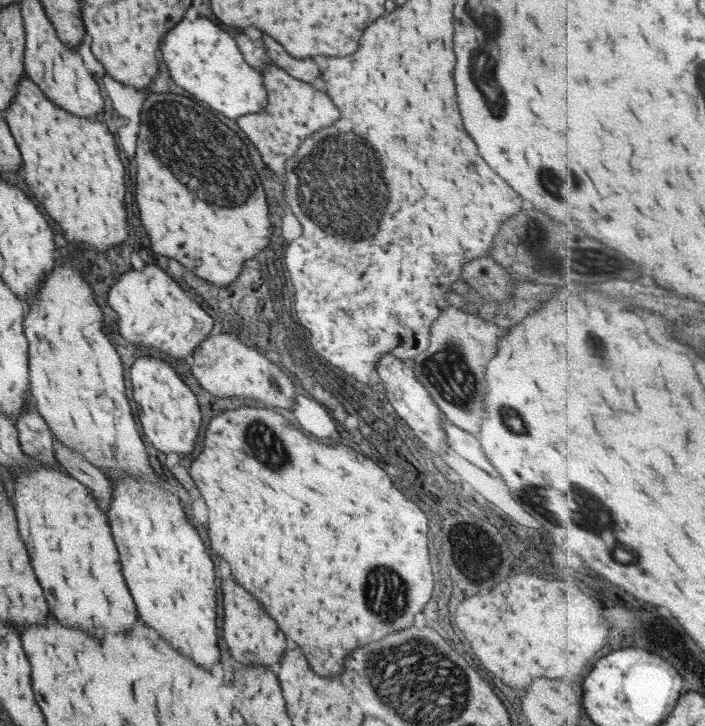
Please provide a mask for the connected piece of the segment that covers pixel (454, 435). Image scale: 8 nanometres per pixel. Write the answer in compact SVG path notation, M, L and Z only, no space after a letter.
M445 417L441 419L443 431L445 432L446 438L448 438L448 442L450 442L449 446L452 446L460 456L466 458L472 464L493 475L494 468L488 464L488 460L486 460L486 456L482 452L483 448L480 446L477 437L474 438L474 434L462 430L455 424L444 420Z

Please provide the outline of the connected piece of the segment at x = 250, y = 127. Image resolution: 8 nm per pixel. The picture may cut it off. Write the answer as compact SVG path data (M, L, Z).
M270 64L262 72L262 76L264 76L264 86L268 90L266 108L248 116L240 116L240 120L236 122L242 128L242 132L246 132L248 138L256 144L264 164L284 176L284 162L292 158L300 142L316 131L329 127L332 122L336 122L340 118L340 111L328 94L320 92L311 84L292 78L274 64Z

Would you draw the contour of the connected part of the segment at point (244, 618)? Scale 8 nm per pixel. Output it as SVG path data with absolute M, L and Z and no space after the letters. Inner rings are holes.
M228 578L222 584L222 606L224 606L224 640L228 644L228 650L236 660L258 660L258 662L240 662L242 666L272 666L280 660L280 656L286 652L286 638L276 628L276 622L262 610L262 606L244 590L240 588L232 578ZM254 644L266 644L266 646L254 646Z

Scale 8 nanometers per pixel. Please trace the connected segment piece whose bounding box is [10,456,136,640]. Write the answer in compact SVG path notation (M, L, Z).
M29 458L29 464L14 468L12 472L15 482L14 510L20 538L28 551L33 571L43 588L48 600L50 612L64 626L84 628L88 634L96 638L104 638L106 634L130 632L136 624L136 608L124 576L120 572L118 550L114 546L110 534L110 524L106 512L97 505L93 494L79 480L70 476L57 466L45 466L39 460Z

